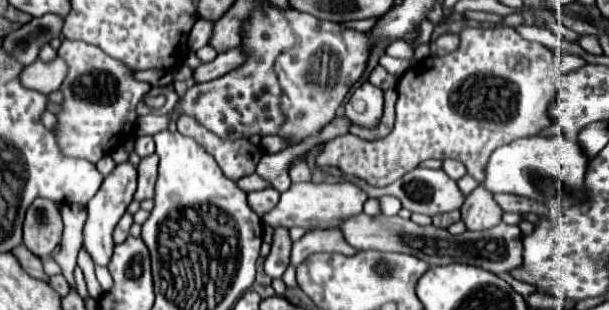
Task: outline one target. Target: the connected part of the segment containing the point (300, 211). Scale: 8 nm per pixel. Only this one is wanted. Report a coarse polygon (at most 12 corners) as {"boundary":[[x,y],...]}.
{"boundary":[[350,182],[292,184],[268,226],[330,228],[360,214],[368,194]]}

